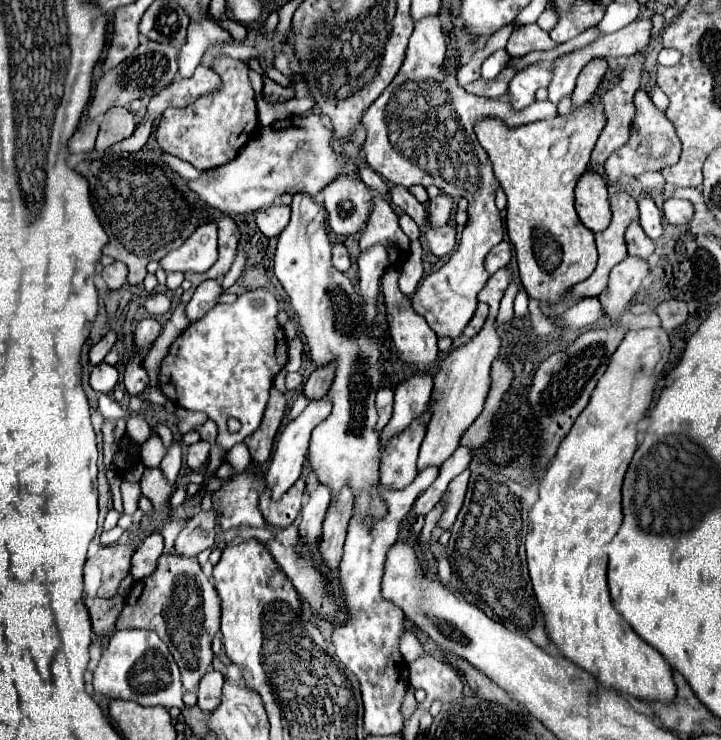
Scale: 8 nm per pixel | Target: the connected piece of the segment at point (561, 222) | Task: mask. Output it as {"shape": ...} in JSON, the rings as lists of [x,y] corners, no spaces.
{"shape":[[[591,99],[579,107],[571,107],[569,117],[557,115],[555,119],[543,119],[529,125],[521,125],[515,129],[509,129],[503,125],[501,119],[485,117],[475,123],[475,133],[483,149],[489,153],[489,159],[493,163],[493,173],[501,185],[501,189],[507,195],[507,235],[517,251],[519,261],[519,275],[523,281],[523,287],[531,299],[537,301],[559,301],[573,283],[579,283],[587,279],[597,265],[597,247],[593,233],[583,227],[583,223],[577,217],[577,211],[573,207],[573,189],[579,179],[579,175],[589,167],[589,155],[595,147],[595,139],[599,137],[599,131],[603,131],[603,111],[599,107],[591,107]]]}

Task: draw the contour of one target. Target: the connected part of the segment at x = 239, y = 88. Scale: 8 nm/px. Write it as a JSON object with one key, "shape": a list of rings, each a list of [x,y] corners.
{"shape":[[[219,57],[213,63],[223,85],[219,91],[199,97],[185,109],[167,109],[155,131],[161,151],[189,161],[195,169],[207,171],[233,161],[239,149],[257,133],[257,105],[249,81],[249,67],[231,57]]]}

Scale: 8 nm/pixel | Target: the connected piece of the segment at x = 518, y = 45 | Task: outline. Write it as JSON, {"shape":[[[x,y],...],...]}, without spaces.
{"shape":[[[529,23],[529,25],[519,27],[519,31],[511,33],[509,43],[507,43],[507,51],[513,57],[527,55],[535,49],[553,49],[553,47],[555,47],[555,43],[551,41],[549,33],[539,29],[537,23]]]}

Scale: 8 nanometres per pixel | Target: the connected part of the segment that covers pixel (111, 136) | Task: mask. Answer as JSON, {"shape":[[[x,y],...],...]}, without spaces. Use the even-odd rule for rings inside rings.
{"shape":[[[113,107],[103,115],[95,149],[105,151],[111,145],[123,141],[135,131],[135,115],[125,107]]]}

